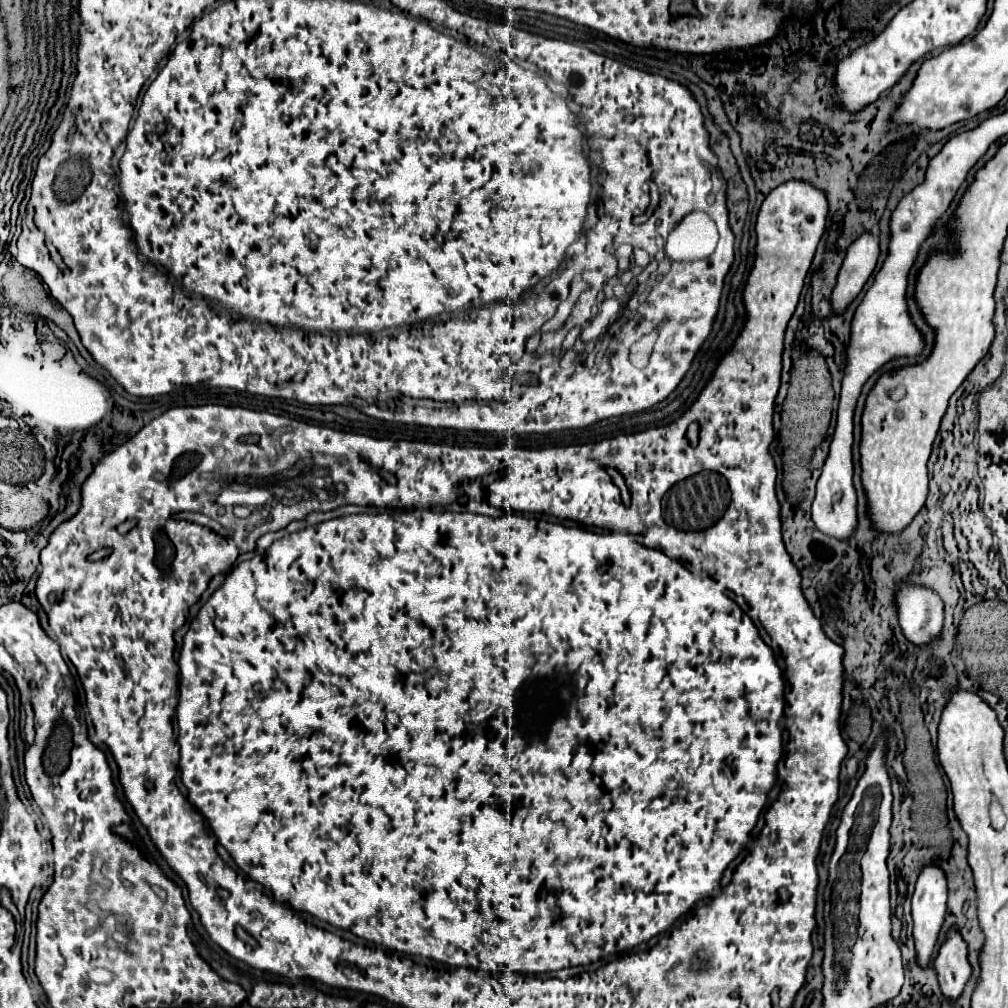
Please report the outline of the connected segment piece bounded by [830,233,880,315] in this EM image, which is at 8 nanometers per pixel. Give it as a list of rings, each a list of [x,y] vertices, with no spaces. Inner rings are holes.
[[[862,233],[860,239],[848,247],[846,259],[838,273],[836,287],[830,295],[830,307],[834,315],[842,315],[846,307],[858,297],[858,293],[862,291],[864,283],[876,267],[878,255],[878,239],[872,233]]]

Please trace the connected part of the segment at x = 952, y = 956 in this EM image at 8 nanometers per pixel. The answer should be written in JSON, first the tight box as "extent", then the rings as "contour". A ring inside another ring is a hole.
{"extent":[934,929,972,1001],"contour":[[[956,929],[948,931],[946,943],[940,947],[940,953],[936,955],[934,969],[938,973],[938,983],[940,991],[948,1001],[956,1001],[970,975],[972,975],[972,965],[968,963],[968,949],[964,939],[958,935]]]}

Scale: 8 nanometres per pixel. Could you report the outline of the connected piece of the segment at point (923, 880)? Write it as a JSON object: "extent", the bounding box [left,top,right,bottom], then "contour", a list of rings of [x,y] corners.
{"extent":[912,865,946,969],"contour":[[[936,865],[924,867],[916,881],[916,891],[912,897],[912,919],[914,919],[914,943],[916,943],[916,963],[926,969],[934,953],[938,933],[946,917],[946,877]]]}

